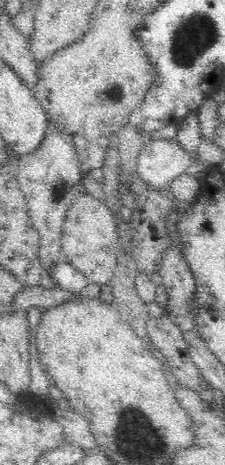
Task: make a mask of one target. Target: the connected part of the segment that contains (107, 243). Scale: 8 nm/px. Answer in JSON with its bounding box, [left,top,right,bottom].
[61,194,119,287]

